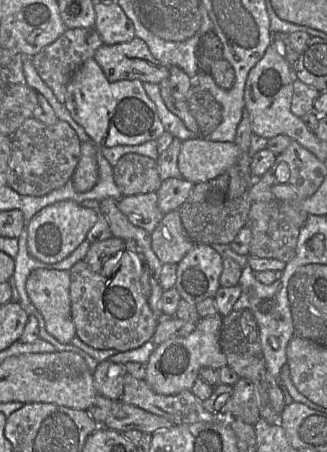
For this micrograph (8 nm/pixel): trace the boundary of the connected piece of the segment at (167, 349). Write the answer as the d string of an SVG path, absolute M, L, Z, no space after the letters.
M222 315L201 318L187 336L171 338L155 347L146 364L145 381L160 395L176 395L191 390L202 367L220 369L227 365L227 358L220 346Z

